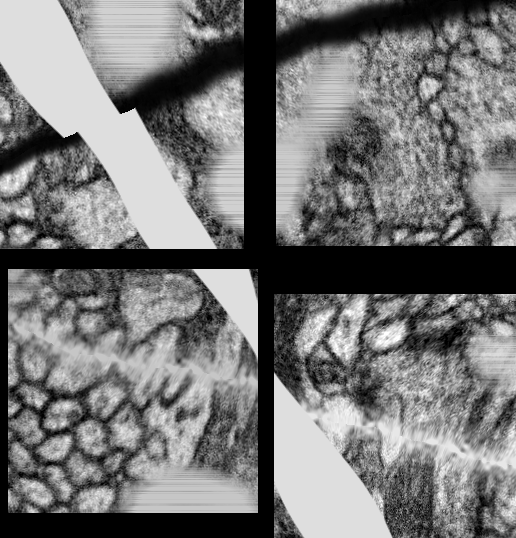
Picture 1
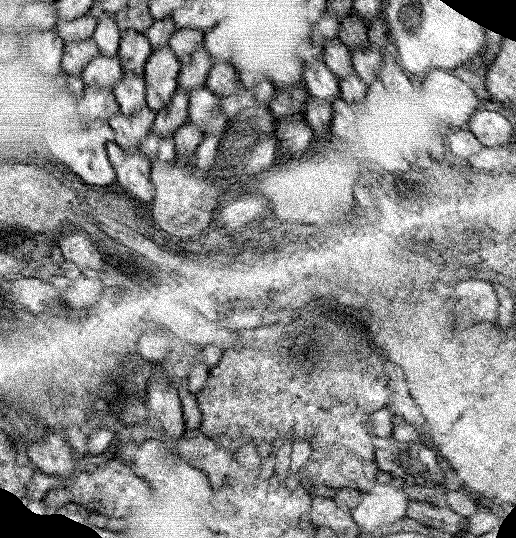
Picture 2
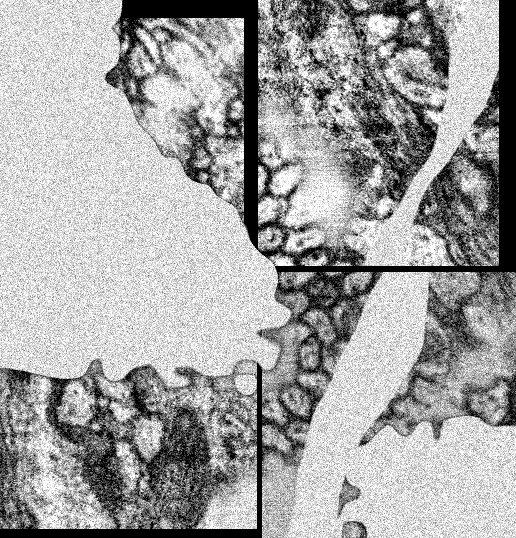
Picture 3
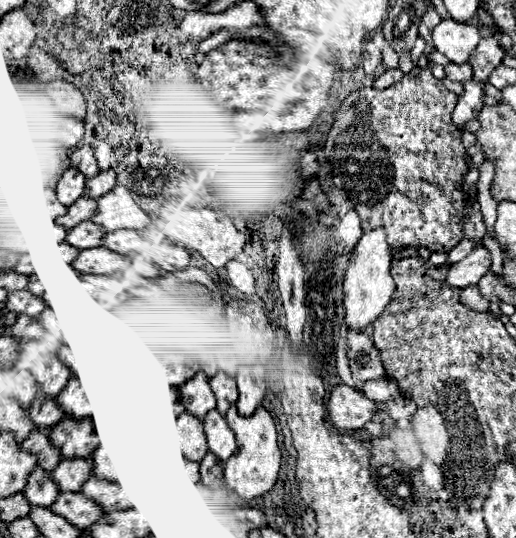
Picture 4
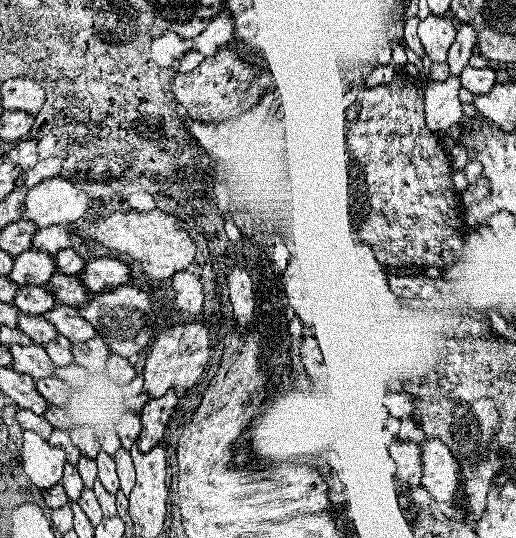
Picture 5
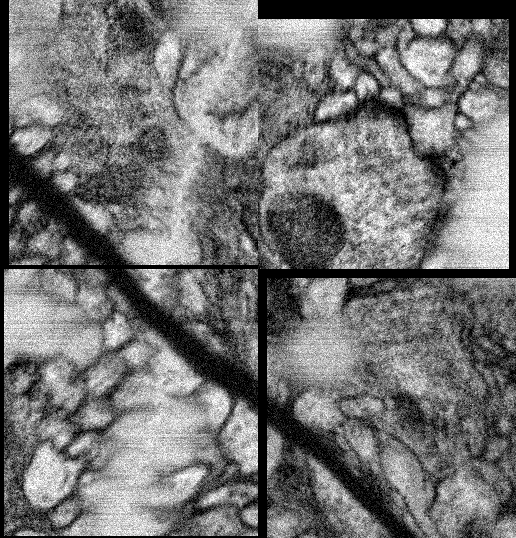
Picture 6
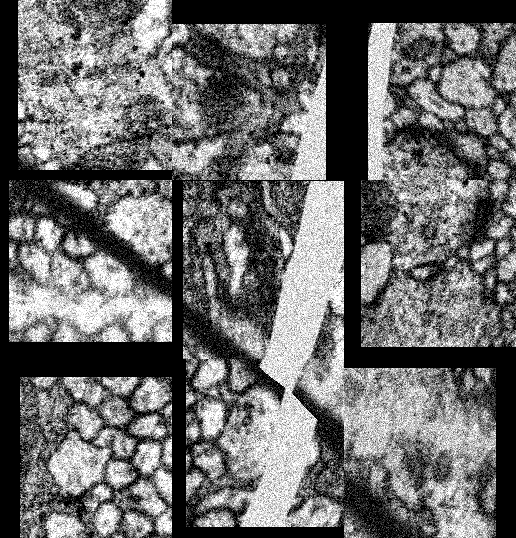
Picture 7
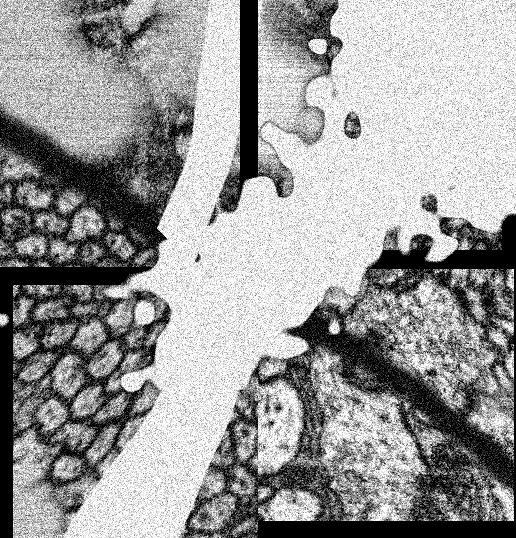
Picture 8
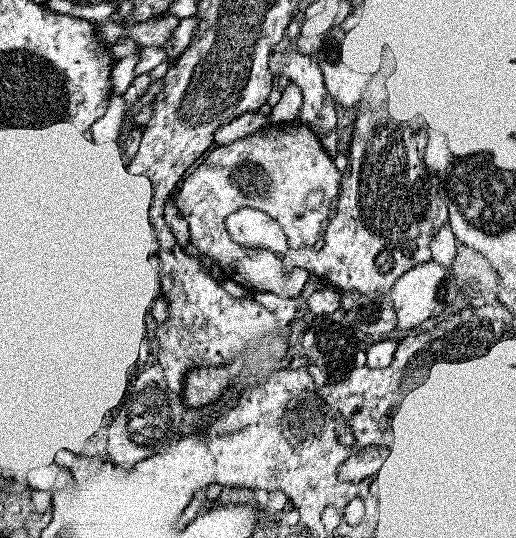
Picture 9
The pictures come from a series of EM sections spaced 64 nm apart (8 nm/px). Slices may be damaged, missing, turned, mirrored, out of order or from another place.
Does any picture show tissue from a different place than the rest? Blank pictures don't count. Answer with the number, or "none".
9

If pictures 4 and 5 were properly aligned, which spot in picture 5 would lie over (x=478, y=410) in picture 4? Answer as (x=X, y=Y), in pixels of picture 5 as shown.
(x=485, y=443)

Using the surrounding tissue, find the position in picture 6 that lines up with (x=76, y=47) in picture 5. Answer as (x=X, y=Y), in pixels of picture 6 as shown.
(x=90, y=67)

